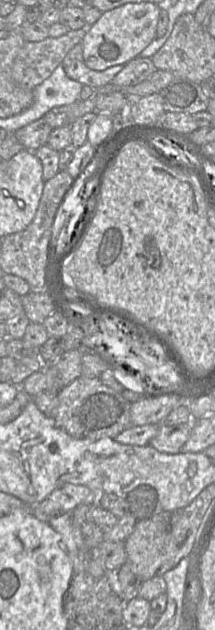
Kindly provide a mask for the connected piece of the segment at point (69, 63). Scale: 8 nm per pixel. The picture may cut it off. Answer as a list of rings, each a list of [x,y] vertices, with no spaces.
[[[82,43],[75,45],[62,61],[64,71],[70,79],[92,88],[100,88],[112,82],[125,65],[112,66],[102,71],[90,69],[84,63]]]

